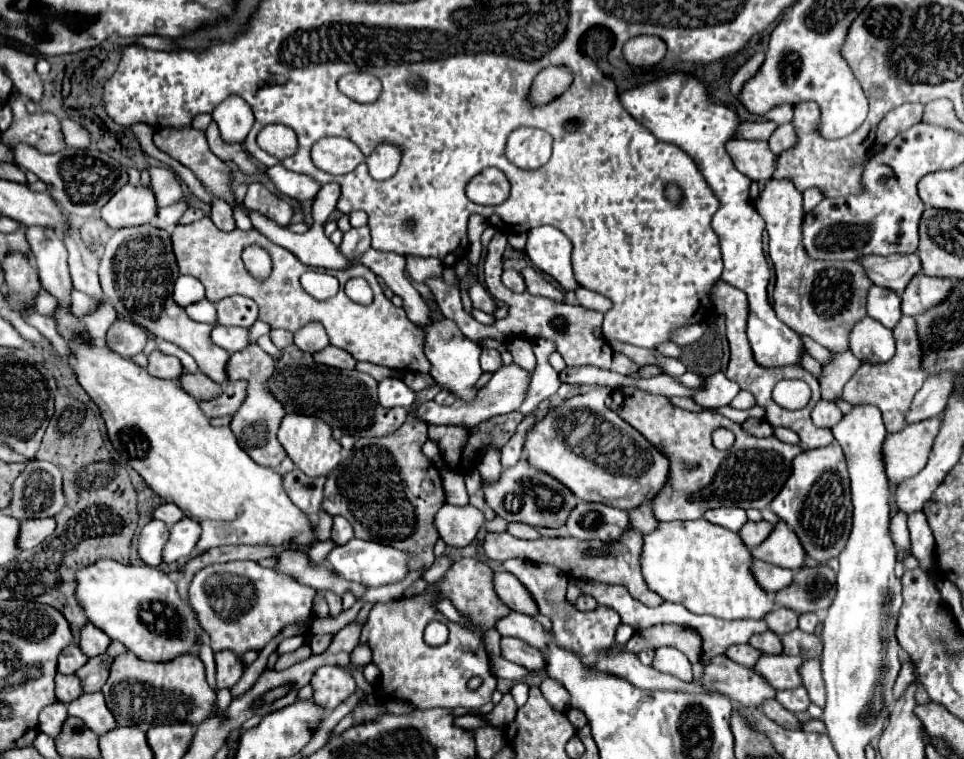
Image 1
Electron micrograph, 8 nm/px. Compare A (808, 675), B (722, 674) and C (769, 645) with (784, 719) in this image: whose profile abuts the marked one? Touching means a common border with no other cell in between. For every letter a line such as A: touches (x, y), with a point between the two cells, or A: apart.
A: apart
B: touches (765, 701)
C: apart

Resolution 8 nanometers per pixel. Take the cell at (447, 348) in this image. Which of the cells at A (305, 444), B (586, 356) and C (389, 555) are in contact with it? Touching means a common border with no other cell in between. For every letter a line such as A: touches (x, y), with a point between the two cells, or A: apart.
A: apart
B: touches (461, 330)
C: apart

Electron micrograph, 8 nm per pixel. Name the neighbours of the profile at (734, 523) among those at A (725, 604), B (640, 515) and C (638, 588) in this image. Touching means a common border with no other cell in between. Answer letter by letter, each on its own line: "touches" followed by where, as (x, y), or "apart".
A: touches (719, 525)
B: apart
C: apart

